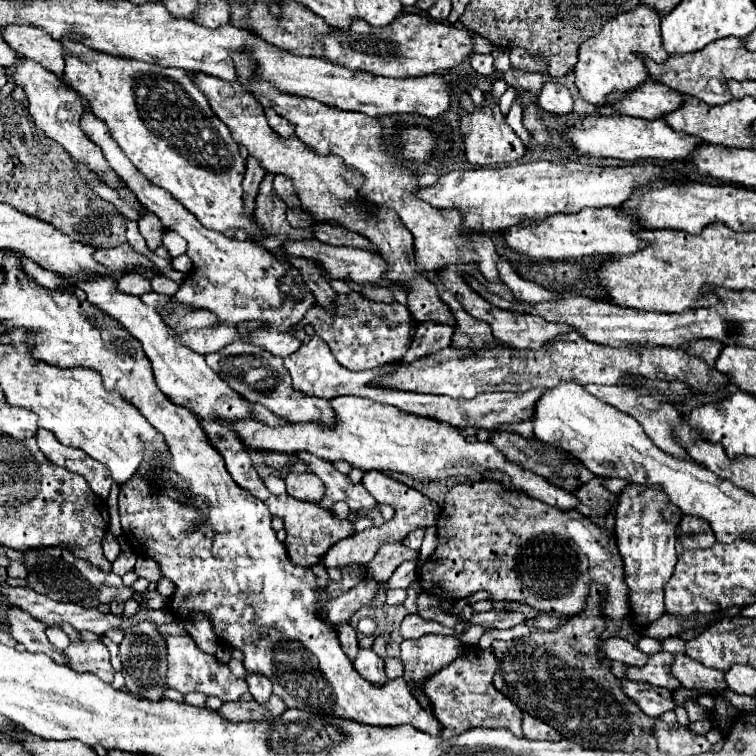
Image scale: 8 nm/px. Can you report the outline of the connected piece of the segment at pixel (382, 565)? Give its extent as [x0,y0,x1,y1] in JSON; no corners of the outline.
[367,544,418,584]

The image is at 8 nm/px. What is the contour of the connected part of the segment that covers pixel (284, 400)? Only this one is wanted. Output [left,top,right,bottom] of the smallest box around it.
[204,342,334,424]

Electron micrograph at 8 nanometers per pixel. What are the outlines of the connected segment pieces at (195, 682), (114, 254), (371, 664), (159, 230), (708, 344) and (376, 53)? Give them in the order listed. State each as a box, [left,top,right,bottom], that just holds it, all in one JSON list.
[[166,636,248,702],[94,244,154,274],[354,648,388,686],[138,212,164,252],[690,340,724,366],[320,14,474,78]]

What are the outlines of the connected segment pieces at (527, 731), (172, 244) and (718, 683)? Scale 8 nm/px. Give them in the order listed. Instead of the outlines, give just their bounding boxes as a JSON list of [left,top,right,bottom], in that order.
[[522,714,562,740],[164,232,186,256],[672,654,726,692]]

